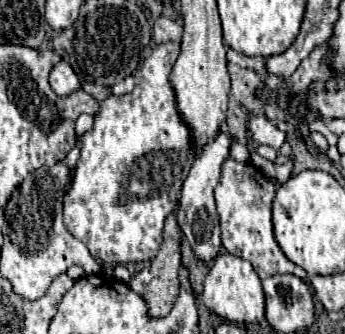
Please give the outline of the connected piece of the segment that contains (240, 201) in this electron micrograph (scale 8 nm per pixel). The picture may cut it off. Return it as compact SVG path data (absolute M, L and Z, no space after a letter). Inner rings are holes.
M231 156L223 162L223 172L215 188L223 248L233 256L239 256L251 262L261 280L275 274L293 274L293 276L299 276L301 280L307 280L307 272L303 268L297 268L291 260L287 260L287 256L281 252L273 236L271 202L273 202L275 190L277 190L277 184L267 180L253 164L237 162Z

